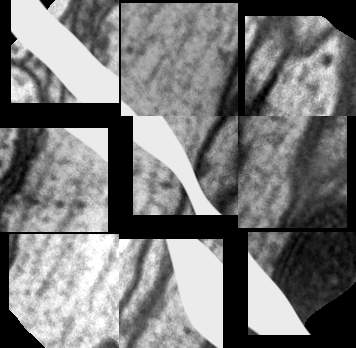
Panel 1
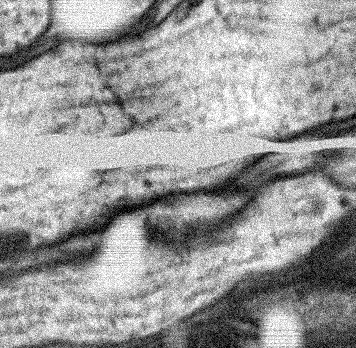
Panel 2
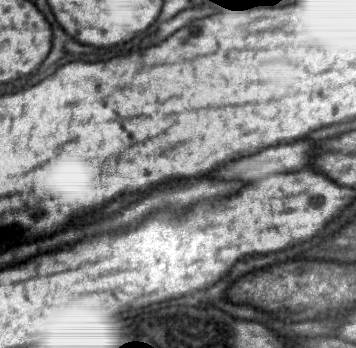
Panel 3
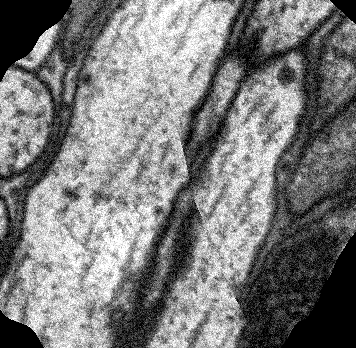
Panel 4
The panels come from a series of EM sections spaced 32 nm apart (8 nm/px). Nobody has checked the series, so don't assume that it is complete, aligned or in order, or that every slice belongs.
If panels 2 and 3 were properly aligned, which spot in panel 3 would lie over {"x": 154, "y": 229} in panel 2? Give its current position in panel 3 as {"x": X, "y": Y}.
{"x": 154, "y": 216}

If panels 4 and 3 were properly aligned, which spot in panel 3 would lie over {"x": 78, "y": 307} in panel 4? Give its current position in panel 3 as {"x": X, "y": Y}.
{"x": 20, "y": 177}

